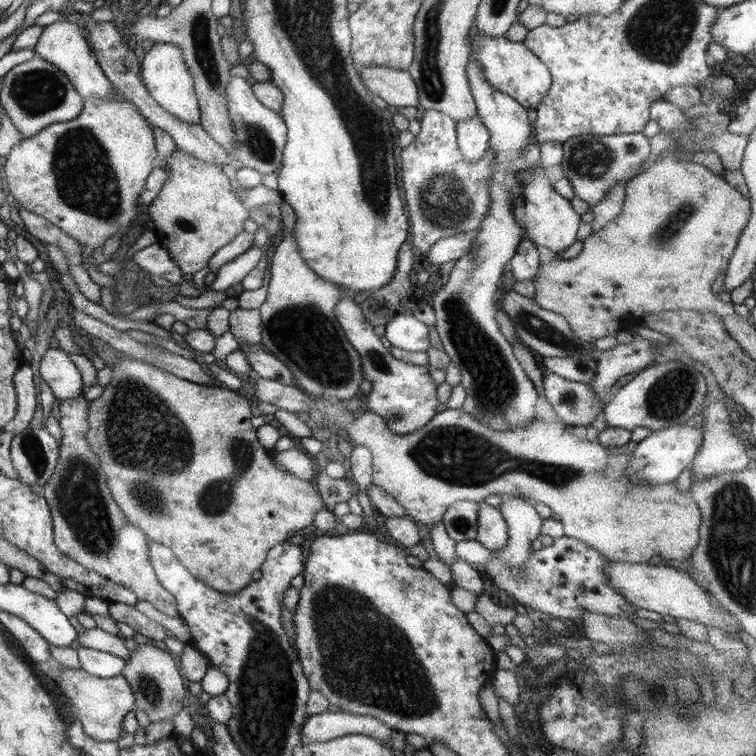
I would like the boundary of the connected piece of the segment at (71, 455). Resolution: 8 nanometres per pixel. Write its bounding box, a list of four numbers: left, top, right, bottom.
[41,394,178,618]

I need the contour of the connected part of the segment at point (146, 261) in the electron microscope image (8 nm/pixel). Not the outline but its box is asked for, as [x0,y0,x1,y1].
[133,242,183,285]

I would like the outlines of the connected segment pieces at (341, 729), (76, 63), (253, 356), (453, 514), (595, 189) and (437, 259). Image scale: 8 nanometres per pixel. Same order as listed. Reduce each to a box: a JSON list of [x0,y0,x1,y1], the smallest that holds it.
[[300,711,391,744],[32,21,114,100],[238,344,295,386],[441,500,478,542],[560,132,649,207],[425,231,477,264]]

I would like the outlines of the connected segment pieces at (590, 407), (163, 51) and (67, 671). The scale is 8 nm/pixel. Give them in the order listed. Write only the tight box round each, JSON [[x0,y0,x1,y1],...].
[[543,373,605,427],[140,43,199,124],[57,664,135,742]]

